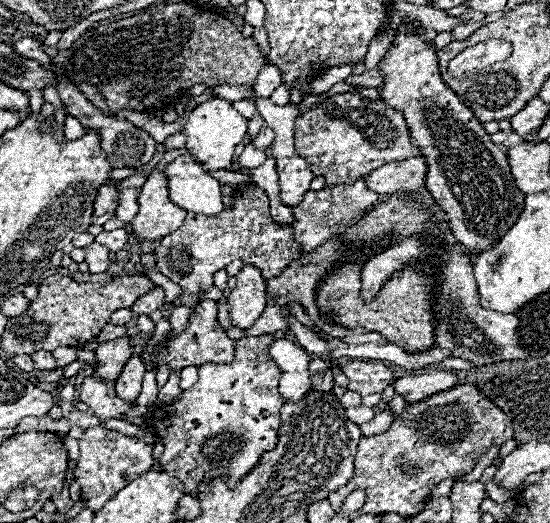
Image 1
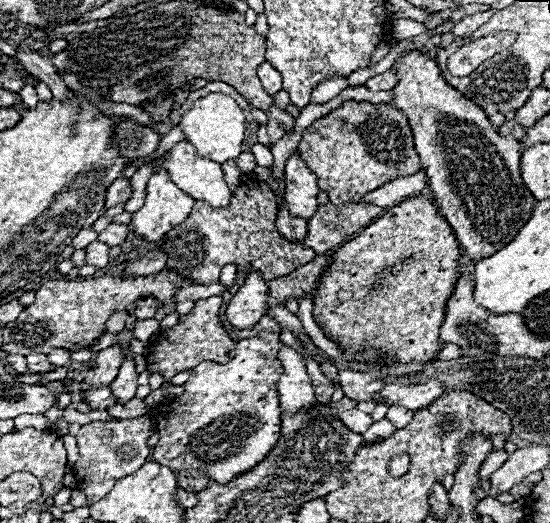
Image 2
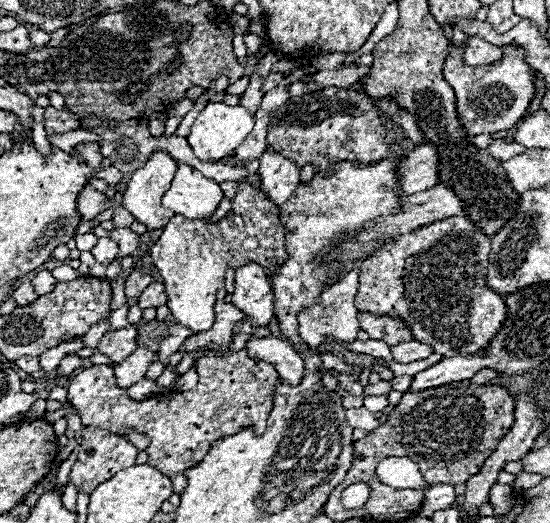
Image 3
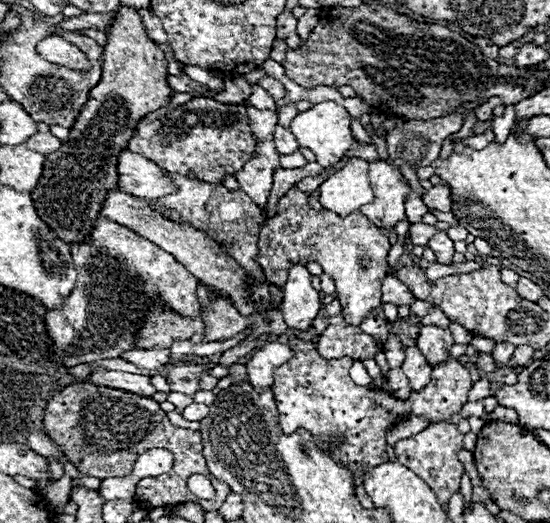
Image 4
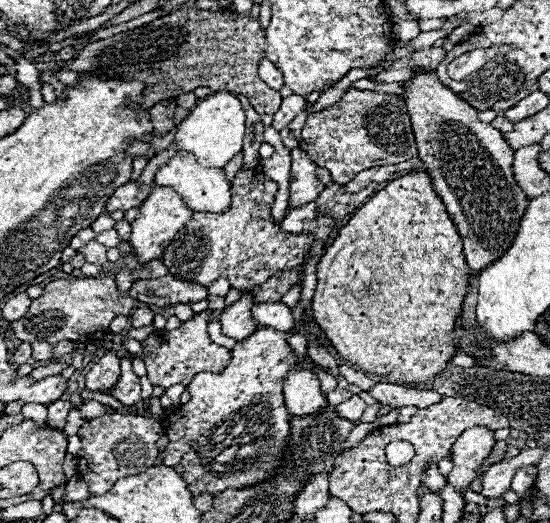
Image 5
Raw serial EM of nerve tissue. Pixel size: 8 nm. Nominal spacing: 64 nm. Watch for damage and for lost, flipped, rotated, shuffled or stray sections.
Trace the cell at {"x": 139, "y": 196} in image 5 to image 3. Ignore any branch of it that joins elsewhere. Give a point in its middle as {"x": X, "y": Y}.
{"x": 91, "y": 203}

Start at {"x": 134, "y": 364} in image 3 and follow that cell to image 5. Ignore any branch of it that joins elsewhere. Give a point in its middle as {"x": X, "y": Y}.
{"x": 127, "y": 391}

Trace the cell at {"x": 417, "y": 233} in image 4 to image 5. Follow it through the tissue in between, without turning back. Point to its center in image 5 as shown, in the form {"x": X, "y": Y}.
{"x": 110, "y": 239}

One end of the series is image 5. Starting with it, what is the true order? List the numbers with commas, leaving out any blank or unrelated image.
5, 2, 1, 4, 3

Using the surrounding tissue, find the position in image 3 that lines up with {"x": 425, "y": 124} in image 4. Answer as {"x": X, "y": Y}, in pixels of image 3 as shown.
{"x": 115, "y": 122}

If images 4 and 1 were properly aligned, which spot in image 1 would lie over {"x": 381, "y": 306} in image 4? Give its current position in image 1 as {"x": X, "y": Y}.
{"x": 166, "y": 310}

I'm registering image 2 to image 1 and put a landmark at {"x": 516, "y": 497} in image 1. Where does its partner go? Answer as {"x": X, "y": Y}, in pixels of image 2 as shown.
{"x": 518, "y": 497}

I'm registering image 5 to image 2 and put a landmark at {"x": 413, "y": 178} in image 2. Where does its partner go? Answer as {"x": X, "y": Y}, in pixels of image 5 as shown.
{"x": 408, "y": 159}

